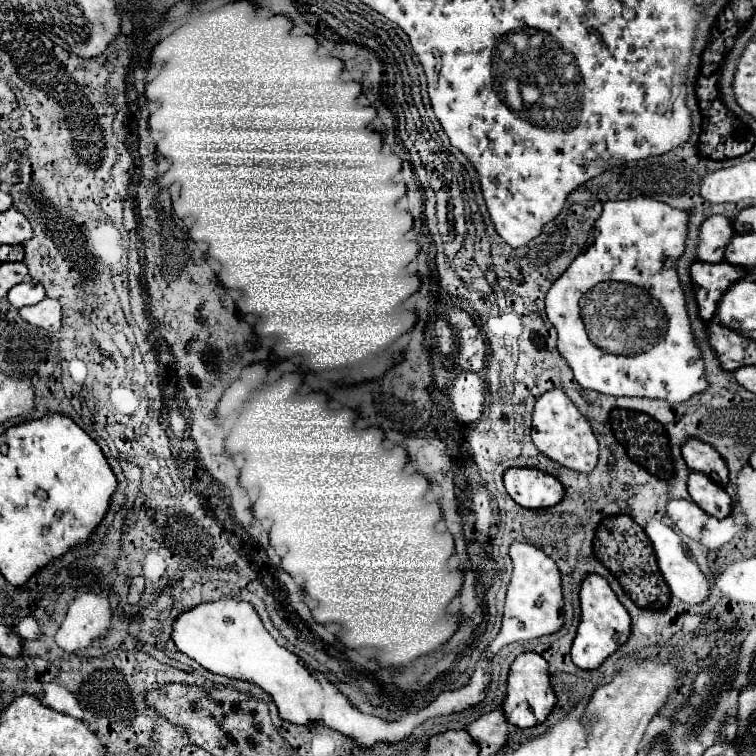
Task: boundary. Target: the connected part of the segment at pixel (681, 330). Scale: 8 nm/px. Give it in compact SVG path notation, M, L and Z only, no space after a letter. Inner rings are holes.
M635 197L627 201L607 201L603 205L603 215L595 221L589 233L589 245L585 247L587 251L575 257L575 261L561 273L545 297L547 317L559 335L557 349L583 389L609 395L665 399L669 403L687 401L691 395L707 389L701 351L691 335L685 295L673 267L675 255L683 253L685 233L687 213L681 213L679 209L655 199ZM627 283L645 289L665 313L667 323L662 336L649 349L637 355L613 355L589 341L581 319L613 317L617 321L613 325L625 325L625 321L633 317L633 309L637 305L637 299L633 297L637 293L627 289Z

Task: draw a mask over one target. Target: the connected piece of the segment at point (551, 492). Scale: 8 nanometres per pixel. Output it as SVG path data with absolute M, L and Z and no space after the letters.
M511 467L503 475L503 485L511 499L527 509L551 507L563 499L561 483L539 469Z

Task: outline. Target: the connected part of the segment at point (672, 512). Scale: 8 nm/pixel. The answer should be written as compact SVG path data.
M673 499L667 503L667 517L691 539L699 539L699 533L707 521L707 513L687 499Z

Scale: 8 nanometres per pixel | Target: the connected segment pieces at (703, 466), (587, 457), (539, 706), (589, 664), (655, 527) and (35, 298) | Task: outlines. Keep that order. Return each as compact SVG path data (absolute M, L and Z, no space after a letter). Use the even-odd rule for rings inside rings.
M689 439L681 447L681 453L683 453L683 459L689 469L705 473L721 487L727 485L727 473L729 473L727 463L719 455L719 451L715 451L711 445L707 445L699 439Z
M551 389L543 393L535 407L533 407L533 427L531 427L533 445L547 455L549 459L557 461L559 465L579 471L591 473L597 465L597 439L587 423L587 419L579 413L579 409L569 401L569 397L561 389Z
M521 653L515 657L511 663L509 675L507 675L507 691L501 703L505 721L509 721L515 727L527 729L537 723L543 723L547 715L551 713L555 705L555 693L549 683L549 671L547 671L547 661L539 653Z
M595 573L585 575L581 583L579 599L581 599L581 619L571 647L571 659L581 669L597 669L619 645L627 641L631 631L631 617L601 575Z
M657 519L647 521L647 525L643 527L643 531L647 533L647 537L649 537L651 545L653 545L653 553L657 557L659 571L661 571L665 583L669 585L671 595L677 597L677 599L681 599L681 601L685 601L685 603L691 603L691 605L705 601L707 595L709 595L709 585L707 585L703 573L699 571L697 563L689 555L689 551L685 547L685 543L681 541L681 537L669 525L665 525L665 523L657 521Z
M27 279L27 281L21 281L19 285L11 287L9 293L7 293L7 301L13 305L13 307L27 307L27 305L35 305L39 303L41 299L45 297L45 289L41 283L33 281L33 279Z

